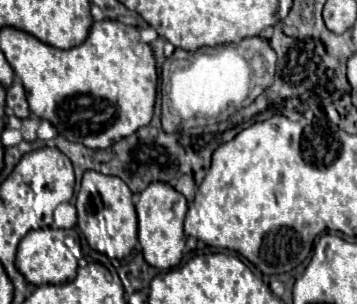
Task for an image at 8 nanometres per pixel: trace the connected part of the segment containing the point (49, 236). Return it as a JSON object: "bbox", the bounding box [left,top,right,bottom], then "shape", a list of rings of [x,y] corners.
{"bbox":[16,228,83,286],"shape":[[[42,228],[42,230],[32,230],[28,232],[20,244],[18,244],[18,252],[16,252],[16,268],[18,272],[34,286],[42,286],[42,284],[64,284],[76,278],[76,268],[79,267],[79,259],[83,257],[79,245],[69,247],[65,244],[64,239],[71,235],[75,236],[75,230],[63,230],[58,228]]]}

